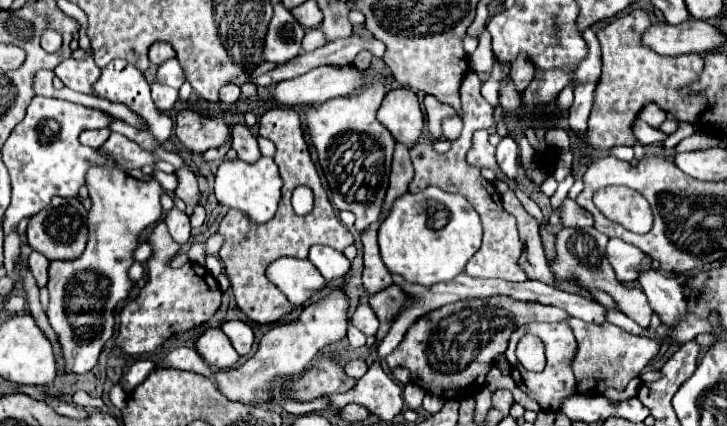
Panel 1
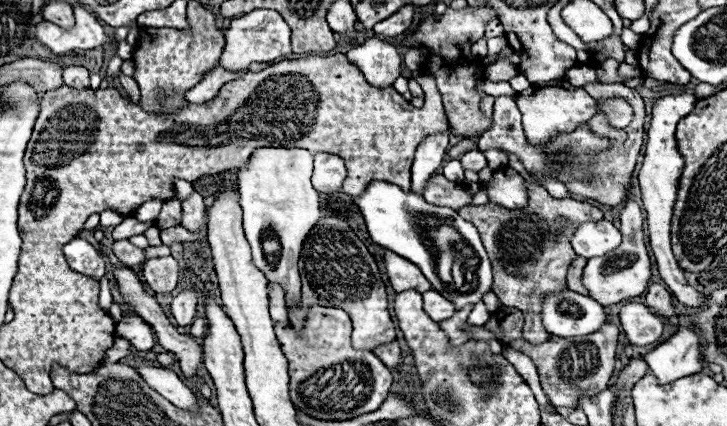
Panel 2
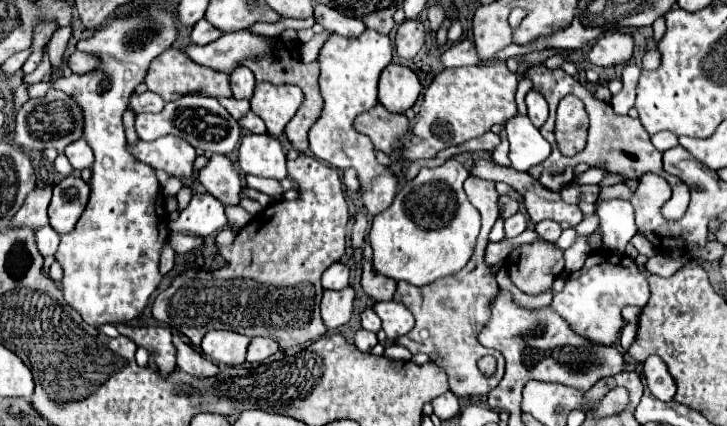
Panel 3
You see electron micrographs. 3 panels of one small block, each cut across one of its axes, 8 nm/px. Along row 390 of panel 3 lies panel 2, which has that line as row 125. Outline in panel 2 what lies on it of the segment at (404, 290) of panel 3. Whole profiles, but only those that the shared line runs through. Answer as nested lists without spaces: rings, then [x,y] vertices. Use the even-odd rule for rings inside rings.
[[[466,6],[464,10],[448,8],[438,22],[434,22],[432,16],[426,18],[420,24],[420,30],[410,34],[402,42],[406,48],[420,48],[420,52],[426,56],[422,72],[426,76],[436,78],[436,86],[444,98],[444,108],[450,118],[452,132],[466,136],[466,138],[484,134],[488,130],[488,126],[492,124],[492,120],[484,118],[478,108],[484,94],[476,90],[476,84],[484,78],[484,72],[480,66],[480,58],[470,54],[470,46],[484,36],[488,18],[498,18],[496,10],[480,8],[480,6]]]

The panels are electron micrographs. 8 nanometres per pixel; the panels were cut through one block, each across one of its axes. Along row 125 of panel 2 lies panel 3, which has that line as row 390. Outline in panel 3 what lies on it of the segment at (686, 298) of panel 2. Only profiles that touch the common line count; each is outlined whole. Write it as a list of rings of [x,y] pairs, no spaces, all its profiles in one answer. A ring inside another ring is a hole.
[[[650,356],[644,362],[644,376],[646,376],[646,384],[652,392],[652,396],[656,396],[658,400],[674,400],[676,396],[676,384],[672,380],[672,376],[668,374],[668,368],[664,366],[664,362],[658,356]]]

